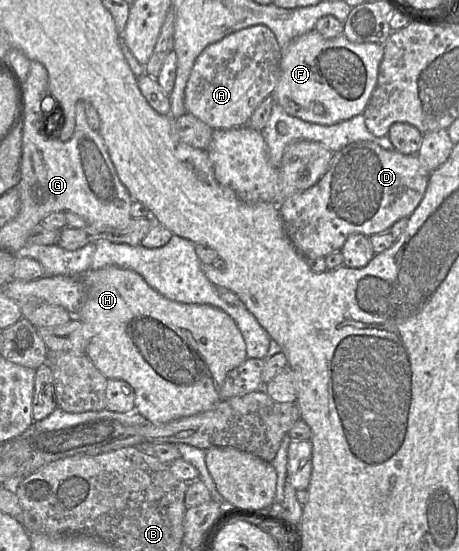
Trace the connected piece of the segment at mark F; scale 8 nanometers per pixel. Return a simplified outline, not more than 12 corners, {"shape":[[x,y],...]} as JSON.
{"shape":[[316,29],[282,50],[274,103],[333,125],[363,114],[384,44]]}

